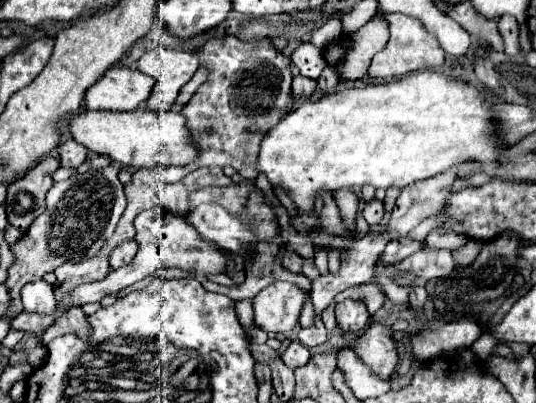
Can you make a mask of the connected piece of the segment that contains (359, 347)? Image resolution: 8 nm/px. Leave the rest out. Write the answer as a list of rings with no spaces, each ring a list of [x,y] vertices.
[[[373,323],[359,339],[349,345],[381,379],[389,379],[397,365],[397,351],[391,341],[389,329]]]

